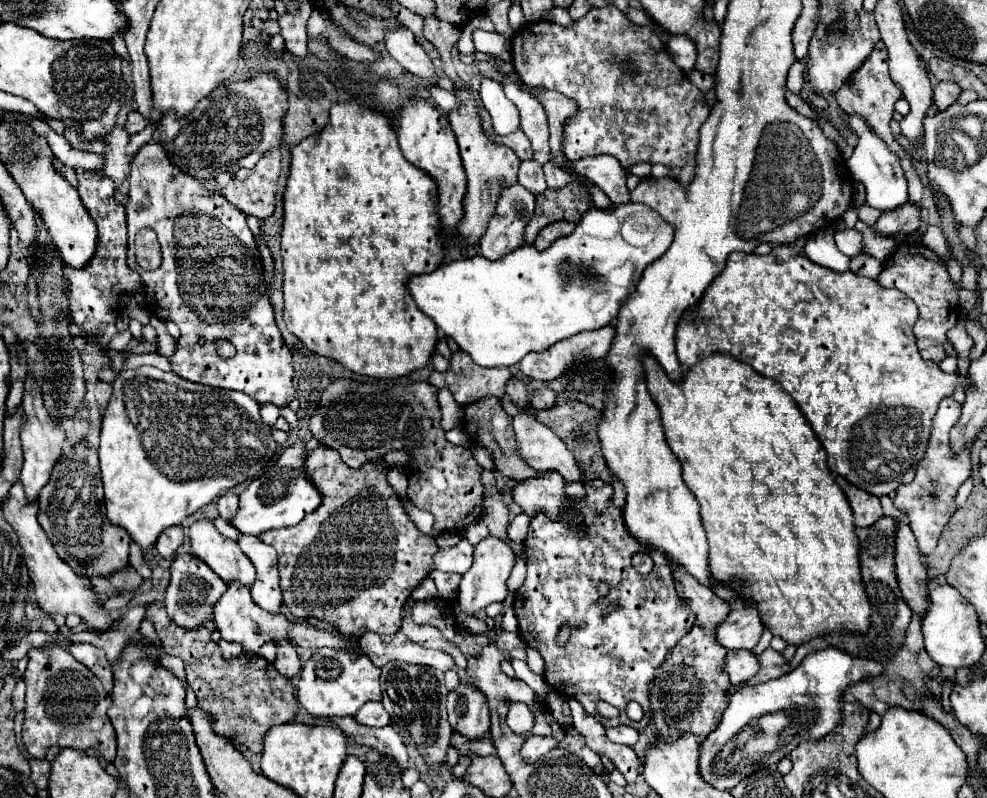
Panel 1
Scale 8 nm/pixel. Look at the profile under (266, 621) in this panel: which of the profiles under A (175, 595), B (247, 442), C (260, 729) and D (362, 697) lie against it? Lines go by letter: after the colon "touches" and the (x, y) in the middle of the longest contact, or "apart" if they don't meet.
A: touches (217, 601)
B: apart
C: touches (250, 652)
D: touches (333, 647)

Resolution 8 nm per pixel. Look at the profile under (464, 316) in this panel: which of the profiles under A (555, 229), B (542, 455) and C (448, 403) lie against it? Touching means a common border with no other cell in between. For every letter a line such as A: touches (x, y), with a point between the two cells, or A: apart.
A: touches (554, 241)
B: apart
C: apart

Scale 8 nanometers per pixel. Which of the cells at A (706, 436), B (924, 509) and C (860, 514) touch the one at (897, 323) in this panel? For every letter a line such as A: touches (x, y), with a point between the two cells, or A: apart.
A: touches (782, 388)
B: touches (926, 443)
C: touches (856, 485)

